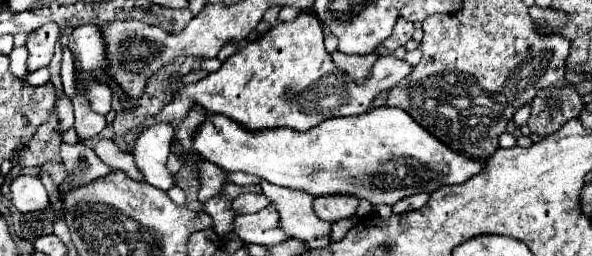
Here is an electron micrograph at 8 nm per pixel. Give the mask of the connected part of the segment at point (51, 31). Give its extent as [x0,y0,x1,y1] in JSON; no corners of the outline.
[26,24,60,72]

